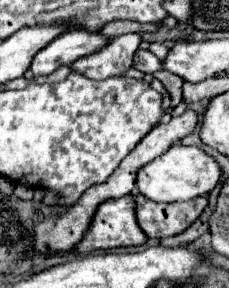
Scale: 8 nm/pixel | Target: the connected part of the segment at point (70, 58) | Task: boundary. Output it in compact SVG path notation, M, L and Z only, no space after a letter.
M70 30L54 38L48 46L44 46L32 60L30 72L34 78L52 74L62 64L72 64L82 56L88 56L92 50L98 50L108 40L100 32L84 32L84 30Z

